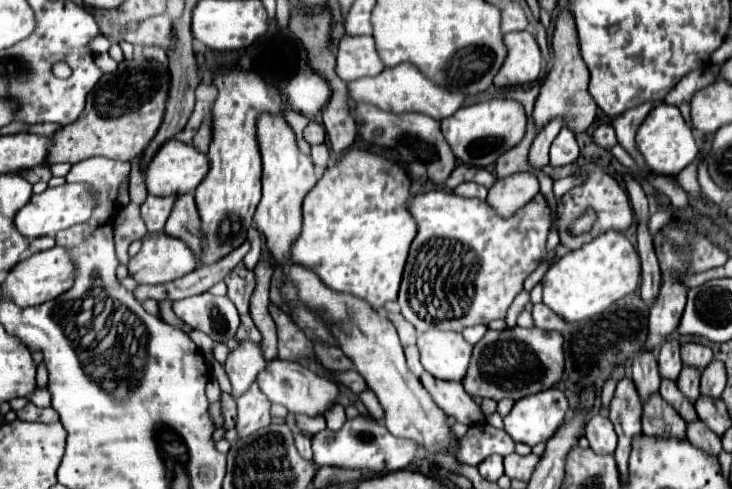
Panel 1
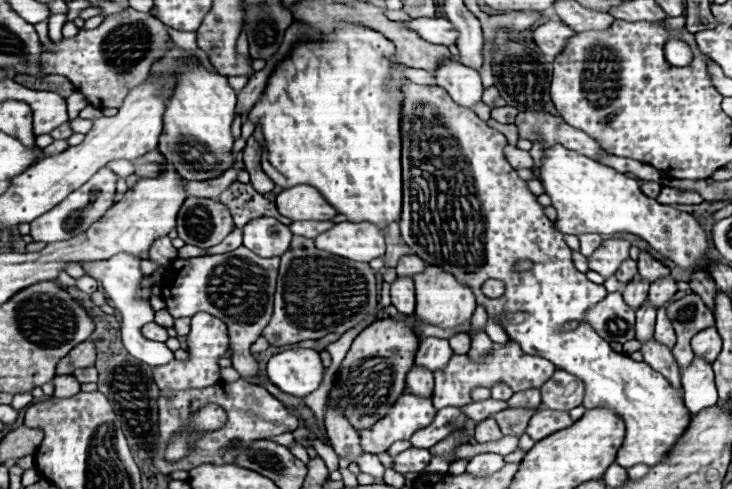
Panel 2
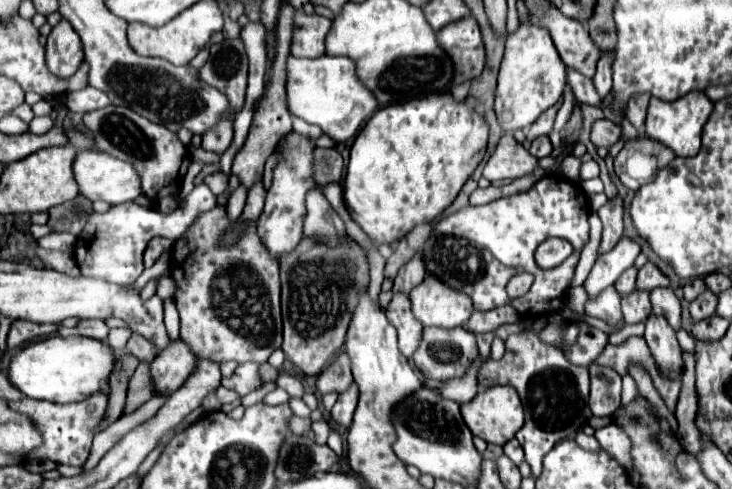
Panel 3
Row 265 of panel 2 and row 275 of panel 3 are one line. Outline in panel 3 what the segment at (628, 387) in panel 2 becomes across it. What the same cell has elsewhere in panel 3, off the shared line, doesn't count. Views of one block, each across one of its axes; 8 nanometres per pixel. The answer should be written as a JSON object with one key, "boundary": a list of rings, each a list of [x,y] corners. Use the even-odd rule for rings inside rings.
{"boundary":[[[544,176],[524,194],[500,198],[500,200],[494,200],[484,206],[466,206],[446,218],[442,218],[440,222],[436,222],[434,232],[422,250],[422,260],[426,264],[428,276],[436,276],[450,288],[468,294],[472,298],[472,304],[476,310],[494,310],[498,306],[514,304],[516,300],[508,296],[506,284],[512,276],[516,276],[520,272],[530,272],[534,276],[532,288],[518,300],[528,304],[530,314],[550,314],[550,312],[558,312],[564,306],[564,296],[566,296],[568,284],[574,276],[574,268],[578,264],[580,252],[574,250],[574,254],[568,256],[560,266],[542,270],[534,262],[534,250],[538,248],[540,242],[544,242],[550,236],[568,238],[568,242],[572,246],[584,246],[584,242],[588,240],[588,230],[590,230],[588,228],[588,198],[582,192],[582,188],[562,176]]]}

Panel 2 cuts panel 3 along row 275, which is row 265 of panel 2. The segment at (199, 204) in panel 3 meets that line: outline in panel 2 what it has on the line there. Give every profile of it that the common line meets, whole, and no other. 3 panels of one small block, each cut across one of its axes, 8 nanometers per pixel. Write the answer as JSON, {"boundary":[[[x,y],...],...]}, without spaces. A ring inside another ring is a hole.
{"boundary":[[[118,254],[118,256],[112,256],[110,260],[100,260],[96,264],[84,264],[82,268],[86,270],[88,276],[92,276],[94,280],[98,280],[102,284],[106,298],[120,312],[120,316],[122,316],[122,342],[124,342],[124,348],[134,358],[144,360],[148,366],[164,366],[164,364],[168,364],[174,358],[174,352],[168,350],[164,344],[156,344],[156,342],[150,342],[150,340],[142,338],[142,334],[140,334],[140,328],[154,320],[154,310],[152,310],[150,302],[140,296],[140,290],[142,290],[140,282],[144,278],[144,274],[140,272],[140,262],[142,260],[136,258],[136,256]]]}

